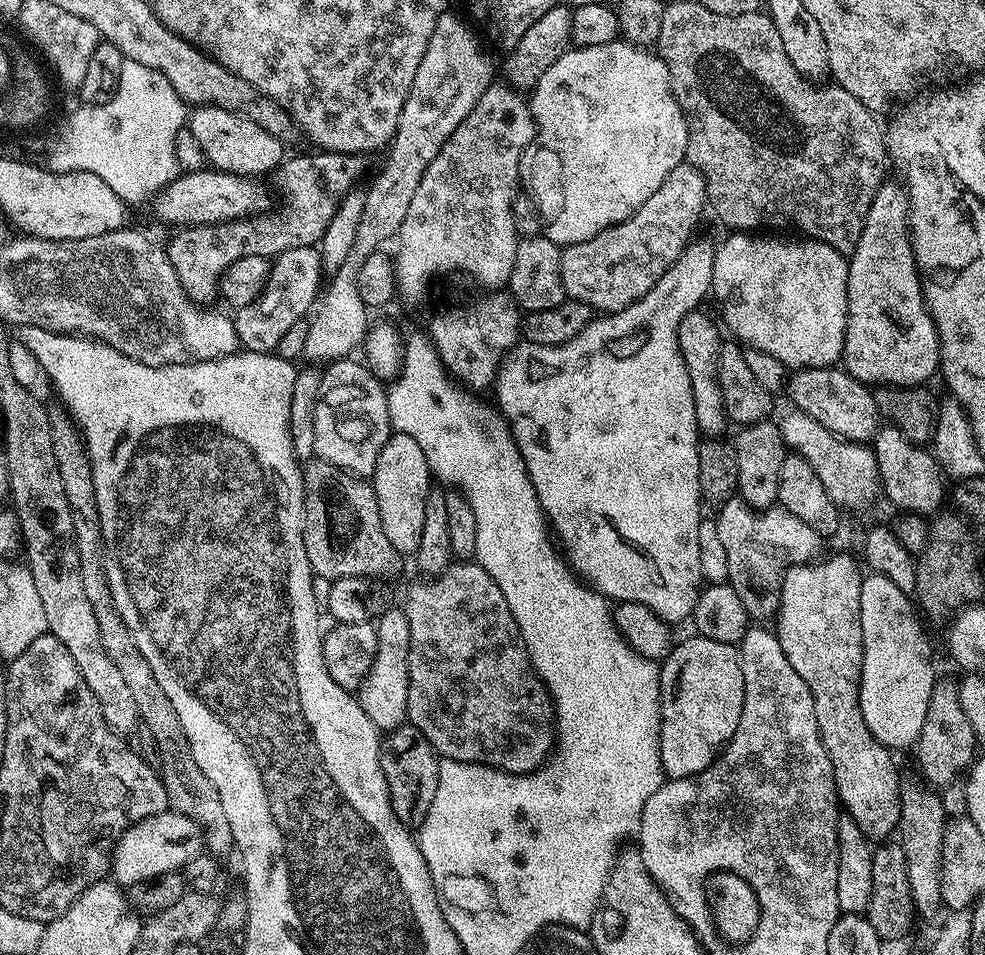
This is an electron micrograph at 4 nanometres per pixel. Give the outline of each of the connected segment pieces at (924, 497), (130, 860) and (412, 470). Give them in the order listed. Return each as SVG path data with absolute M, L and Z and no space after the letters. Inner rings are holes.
M884 426L876 433L874 451L883 495L888 495L889 502L894 507L901 508L899 510L901 513L916 513L924 518L928 516L927 512L935 513L941 507L939 504L943 500L945 503L946 480L935 456L927 447L910 442L910 438L906 438L906 434L902 434L896 428Z
M169 810L142 818L142 822L127 828L115 841L114 847L116 849L110 852L111 879L121 886L131 886L162 874L180 872L190 858L201 855L204 837L190 818Z
M393 431L388 437L386 446L382 446L382 454L378 454L376 469L372 472L370 483L378 498L378 514L382 518L382 531L390 538L390 546L401 554L415 554L418 542L422 542L422 526L426 523L426 498L430 487L430 473L426 454L422 454L422 446L410 438L410 434Z

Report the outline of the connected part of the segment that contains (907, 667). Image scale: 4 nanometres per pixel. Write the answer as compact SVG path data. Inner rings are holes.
M875 574L865 575L860 585L860 621L864 643L860 671L862 718L866 718L870 734L874 734L884 748L911 749L922 734L926 706L930 706L930 694L938 679L936 668L932 665L932 644L920 625L921 613L909 593L898 590L890 578Z

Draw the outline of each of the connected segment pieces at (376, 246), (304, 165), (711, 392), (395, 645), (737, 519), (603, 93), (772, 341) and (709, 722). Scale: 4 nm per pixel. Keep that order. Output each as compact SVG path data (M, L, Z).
M445 10L438 18L438 26L434 26L434 34L430 34L430 46L426 46L426 54L422 54L418 74L414 74L414 86L410 86L396 134L387 149L388 161L368 192L363 193L362 219L358 221L354 246L346 262L342 262L337 272L331 273L329 280L332 281L329 284L327 281L315 305L305 346L318 359L331 362L348 358L353 355L352 348L359 349L363 345L370 327L370 309L362 302L362 294L358 294L358 270L362 270L370 254L381 251L384 243L399 233L402 222L406 222L410 201L418 190L418 182L422 182L422 174L426 174L430 162L438 158L450 134L462 126L466 114L478 106L478 98L486 94L493 82L492 64L480 49L475 34L452 10Z
M316 150L313 153L313 156L289 155L275 169L280 212L268 212L265 216L249 214L243 220L223 220L221 224L184 226L166 244L174 274L178 274L178 282L182 282L186 294L194 303L208 306L212 299L217 299L221 276L229 266L238 262L238 258L275 258L281 252L298 246L310 248L319 245L322 234L326 234L326 226L330 226L330 218L334 218L341 204L355 189L352 187L363 178L369 157L355 152Z
M697 310L686 314L686 318L682 318L682 326L678 326L678 346L686 362L686 370L690 374L690 390L694 394L696 429L704 438L723 437L723 432L730 428L726 402L722 402L722 386L718 382L718 354L722 343L722 328L715 319L713 320L704 310Z
M403 607L388 608L375 621L378 650L370 666L370 674L360 683L358 699L366 718L374 722L381 733L387 734L393 728L405 723L408 714L408 675L410 674L410 622Z
M733 498L719 505L717 512L720 513L715 513L714 519L718 539L726 549L727 583L738 594L742 606L746 606L749 618L771 621L780 610L780 583L785 572L798 564L815 561L821 555L820 547L826 544L825 537L779 506L757 510L744 500Z
M623 38L614 42L606 42L606 46L569 47L568 51L562 54L562 58L558 58L558 62L554 62L554 66L550 66L550 70L546 70L546 74L542 74L542 78L538 78L536 87L530 92L530 107L532 120L536 124L535 143L541 144L552 155L537 158L536 164L541 168L541 172L540 177L536 180L536 185L530 189L530 195L536 201L540 211L543 235L561 246L586 242L590 238L594 238L594 234L630 218L639 210L642 202L646 202L646 198L650 198L650 194L654 194L654 190L658 190L658 186L662 186L662 182L666 182L670 170L674 170L674 166L685 163L688 123L678 106L676 96L672 93L672 73L655 51L637 48L635 44L629 44Z
M736 230L725 238L721 244L715 245L714 254L714 278L712 279L711 295L716 296L720 303L720 316L723 327L728 328L733 337L741 345L757 348L766 354L774 354L778 362L784 364L785 369L799 370L802 368L830 368L833 367L844 355L844 335L846 334L846 318L848 317L848 260L830 246L826 246L817 240L796 238L800 240L783 240L780 234L749 234L744 230Z
M692 634L689 640L684 640L673 647L672 653L659 665L660 669L660 757L664 767L664 775L669 780L686 778L706 770L712 761L720 754L720 749L727 744L728 739L738 730L738 718L742 718L742 702L744 701L744 683L742 682L742 666L740 665L740 649L735 644L714 642L714 638L706 638L699 634Z

